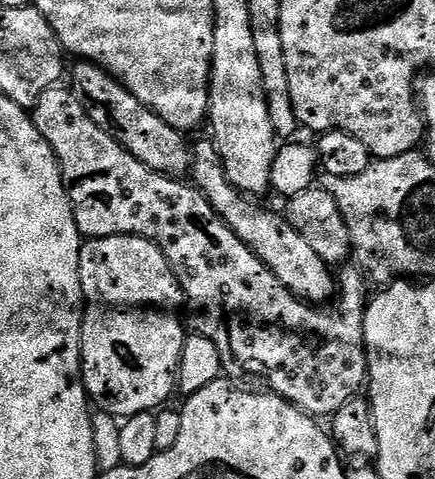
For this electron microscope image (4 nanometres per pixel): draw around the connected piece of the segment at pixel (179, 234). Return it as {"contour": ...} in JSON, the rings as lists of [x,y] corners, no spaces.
{"contour":[[[69,88],[45,89],[33,107],[32,116],[62,169],[62,182],[72,203],[78,232],[86,239],[132,235],[152,242],[161,251],[162,257],[168,259],[170,271],[178,280],[181,296],[185,304],[186,301],[190,304],[190,313],[194,316],[193,332],[216,343],[222,372],[227,378],[251,377],[254,381],[263,381],[269,392],[283,397],[315,419],[333,418],[344,403],[363,392],[368,381],[364,343],[368,281],[361,269],[343,268],[343,273],[337,274],[338,309],[315,307],[304,302],[292,295],[292,291],[288,291],[288,287],[272,275],[270,268],[223,223],[218,212],[210,206],[210,200],[197,187],[144,167],[144,163],[120,147],[112,135],[100,131],[100,127],[92,123],[88,111],[84,111]]]}

